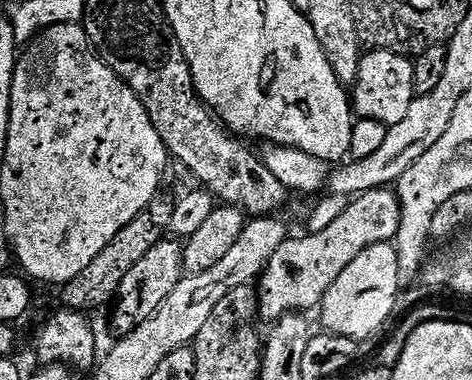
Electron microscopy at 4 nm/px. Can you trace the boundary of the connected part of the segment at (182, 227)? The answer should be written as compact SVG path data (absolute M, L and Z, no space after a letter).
M205 189L196 191L177 207L175 215L171 219L168 232L171 235L173 233L177 238L181 239L181 242L170 239L170 237L165 237L145 254L140 263L137 263L137 265L129 270L129 273L121 281L115 301L115 308L117 307L115 321L117 324L125 325L124 327L130 326L132 324L130 322L133 317L132 313L136 313L139 319L146 318L155 313L158 306L169 297L171 291L184 281L185 245L182 240L188 238L195 231L199 231L216 207L217 203L214 196Z

